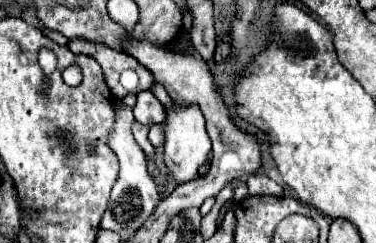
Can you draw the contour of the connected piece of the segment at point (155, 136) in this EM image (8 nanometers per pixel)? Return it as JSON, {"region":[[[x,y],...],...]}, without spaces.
{"region":[[[164,123],[152,125],[149,128],[148,139],[154,147],[158,147],[164,144]]]}

